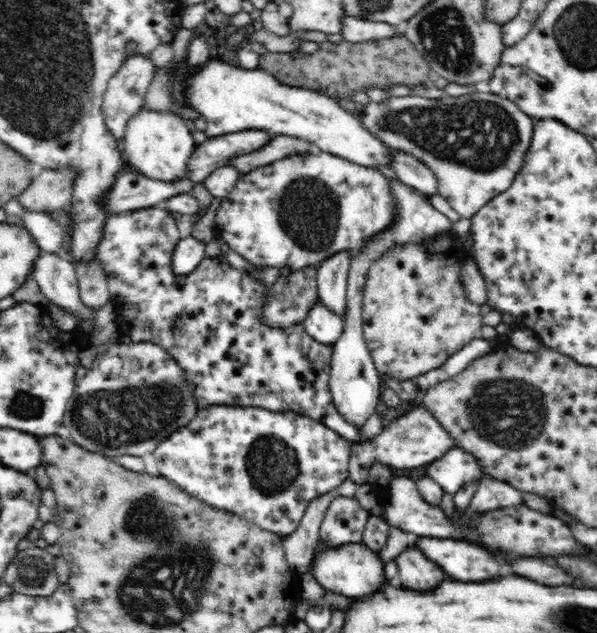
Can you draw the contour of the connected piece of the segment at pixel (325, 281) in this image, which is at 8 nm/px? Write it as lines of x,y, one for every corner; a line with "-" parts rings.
348,250
331,254
327,260
317,264
318,298
325,308
344,319
347,311
347,286
351,256

